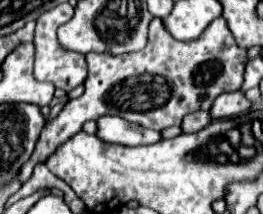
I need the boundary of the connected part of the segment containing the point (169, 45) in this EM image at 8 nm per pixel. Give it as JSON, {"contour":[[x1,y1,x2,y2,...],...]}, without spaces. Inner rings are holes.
{"contour":[[154,17,148,27,148,43,142,51,126,55,100,55,88,53,88,77,84,81,86,91,66,103,66,107,46,123,42,129,32,157,20,167,16,179,22,183,30,179,38,163,46,159,80,127,102,115,118,115,130,123,136,123,146,129,164,129,170,125,180,125,188,113,206,109,212,105,216,95,226,91,236,91,242,85,242,73,246,67,246,49,236,47,232,33,228,31,222,17,214,19,206,31,194,41,174,39,164,21]]}

